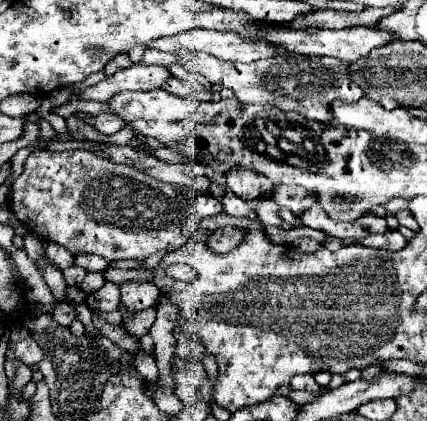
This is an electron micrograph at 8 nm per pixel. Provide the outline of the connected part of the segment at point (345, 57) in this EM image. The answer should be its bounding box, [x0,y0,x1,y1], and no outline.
[267,27,395,63]

